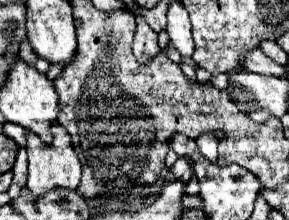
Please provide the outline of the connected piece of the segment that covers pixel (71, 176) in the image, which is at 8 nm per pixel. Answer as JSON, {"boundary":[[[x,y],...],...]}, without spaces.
{"boundary":[[[56,124],[54,126],[54,142],[50,148],[46,148],[42,144],[42,140],[38,140],[38,136],[32,136],[28,132],[28,160],[30,160],[30,170],[28,170],[28,190],[32,192],[34,200],[42,198],[46,192],[56,190],[56,188],[68,188],[68,190],[76,190],[78,182],[80,182],[80,160],[70,144],[70,136],[66,136],[66,130]]]}

